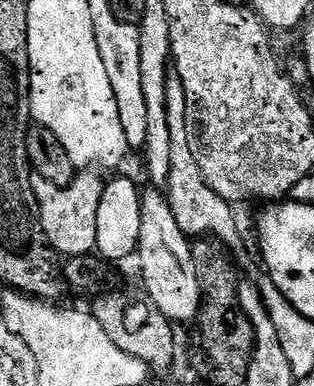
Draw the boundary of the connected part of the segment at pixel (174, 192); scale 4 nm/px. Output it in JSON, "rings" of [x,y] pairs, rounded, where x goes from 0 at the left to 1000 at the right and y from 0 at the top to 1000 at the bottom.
{"rings":[[[538,187],[535,212],[522,228],[522,295],[535,321],[535,399],[541,402],[541,443],[529,508],[541,526],[541,547],[554,547],[554,567],[567,567],[567,588],[605,619],[685,619],[710,635],[748,640],[764,624],[764,593],[752,585],[752,562],[739,554],[742,534],[707,516],[656,474],[656,453],[643,453],[643,433],[618,422],[618,402],[605,391],[605,360],[592,360],[592,225],[580,225],[580,205],[561,187]]]}

